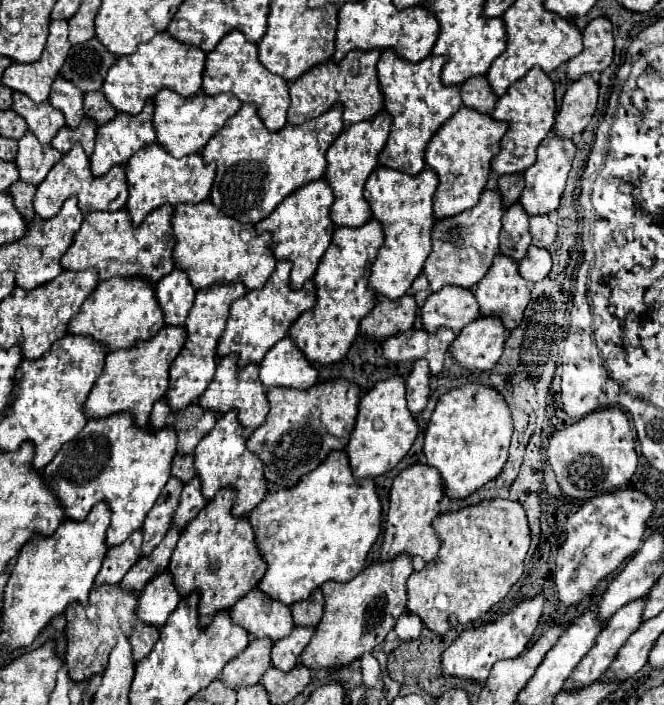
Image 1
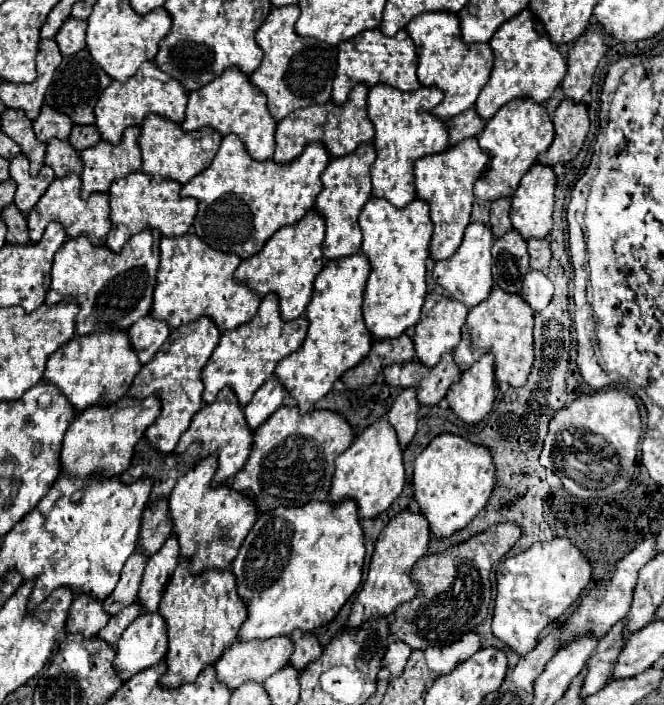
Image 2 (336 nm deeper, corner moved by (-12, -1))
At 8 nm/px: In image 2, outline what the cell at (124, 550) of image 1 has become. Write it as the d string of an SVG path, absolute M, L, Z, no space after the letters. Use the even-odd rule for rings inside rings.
M74 597L66 619L66 633L80 633L88 639L94 637L108 619L110 617L104 613L102 601L84 601L84 597Z

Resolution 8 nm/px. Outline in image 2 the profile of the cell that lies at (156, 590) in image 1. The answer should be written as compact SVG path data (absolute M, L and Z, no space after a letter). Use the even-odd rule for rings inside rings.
M160 613L140 615L122 633L116 645L116 657L112 661L114 671L118 673L122 683L126 683L132 675L160 663L166 649L166 625Z

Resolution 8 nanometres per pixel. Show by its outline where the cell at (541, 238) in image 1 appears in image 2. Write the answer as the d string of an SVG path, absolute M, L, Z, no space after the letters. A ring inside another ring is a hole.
M532 239L528 241L528 255L530 255L530 267L544 271L546 267L550 267L550 245L546 239Z

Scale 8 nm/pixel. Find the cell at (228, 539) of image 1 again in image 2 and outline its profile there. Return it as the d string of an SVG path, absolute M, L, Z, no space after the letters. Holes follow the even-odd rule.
M180 561L160 601L160 615L168 627L168 651L166 673L160 677L160 685L166 689L178 689L184 683L194 683L198 673L214 665L222 653L236 641L236 633L244 623L244 601L236 597L236 581L232 571L204 571L200 575L188 573L186 561Z

